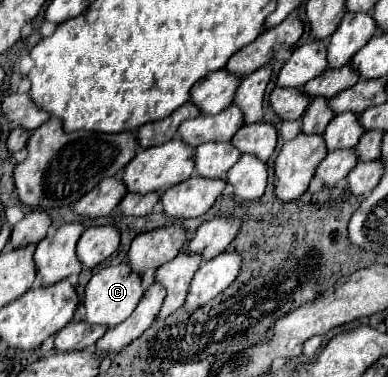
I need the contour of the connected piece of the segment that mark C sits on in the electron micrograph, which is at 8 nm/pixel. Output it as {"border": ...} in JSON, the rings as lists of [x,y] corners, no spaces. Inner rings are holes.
{"border":[[[119,264],[119,266],[113,266],[113,268],[101,268],[99,272],[93,274],[89,284],[85,286],[85,294],[83,294],[85,318],[83,320],[89,326],[113,328],[113,326],[121,324],[121,320],[131,316],[131,312],[139,304],[141,296],[143,296],[141,276],[131,272],[131,268],[127,264]]]}

